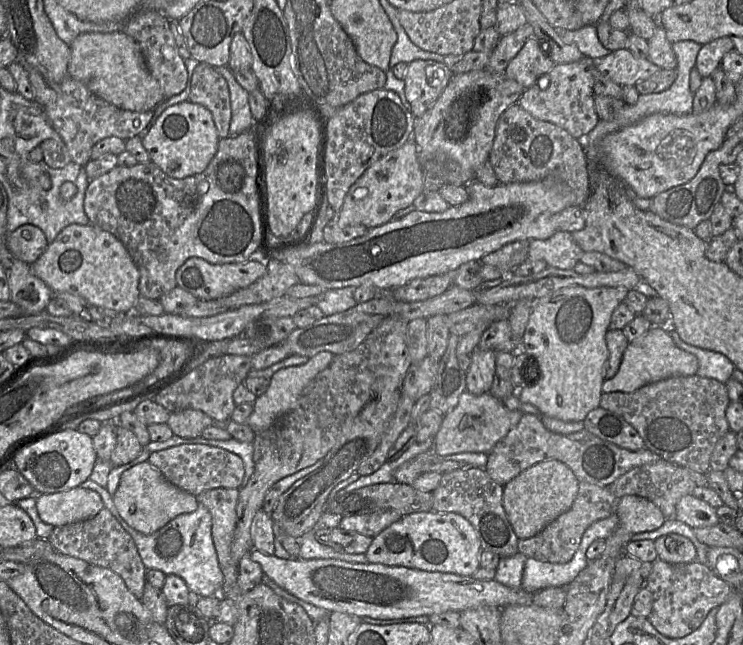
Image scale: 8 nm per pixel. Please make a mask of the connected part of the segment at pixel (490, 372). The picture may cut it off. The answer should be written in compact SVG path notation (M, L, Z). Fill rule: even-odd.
M476 348L471 354L471 365L466 374L466 391L474 395L488 393L496 369L496 351Z

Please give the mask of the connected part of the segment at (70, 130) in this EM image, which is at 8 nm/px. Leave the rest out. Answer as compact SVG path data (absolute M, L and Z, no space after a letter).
M69 75L59 86L59 97L53 104L46 105L44 110L53 128L65 142L72 161L82 167L91 160L91 151L97 142L112 136L123 140L137 136L148 125L154 114L154 109L145 112L120 109L97 97L82 82Z

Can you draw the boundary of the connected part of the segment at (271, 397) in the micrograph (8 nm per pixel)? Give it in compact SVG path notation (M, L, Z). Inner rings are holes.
M323 351L311 357L308 362L299 366L291 366L278 370L270 378L266 392L258 396L253 402L253 412L246 421L255 433L269 428L279 417L290 411L298 401L303 389L321 371L323 371L334 358L334 354Z

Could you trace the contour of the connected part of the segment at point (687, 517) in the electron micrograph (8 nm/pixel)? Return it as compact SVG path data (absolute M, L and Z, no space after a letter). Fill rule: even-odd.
M686 495L679 500L675 520L692 528L710 527L720 522L716 508L692 495Z

